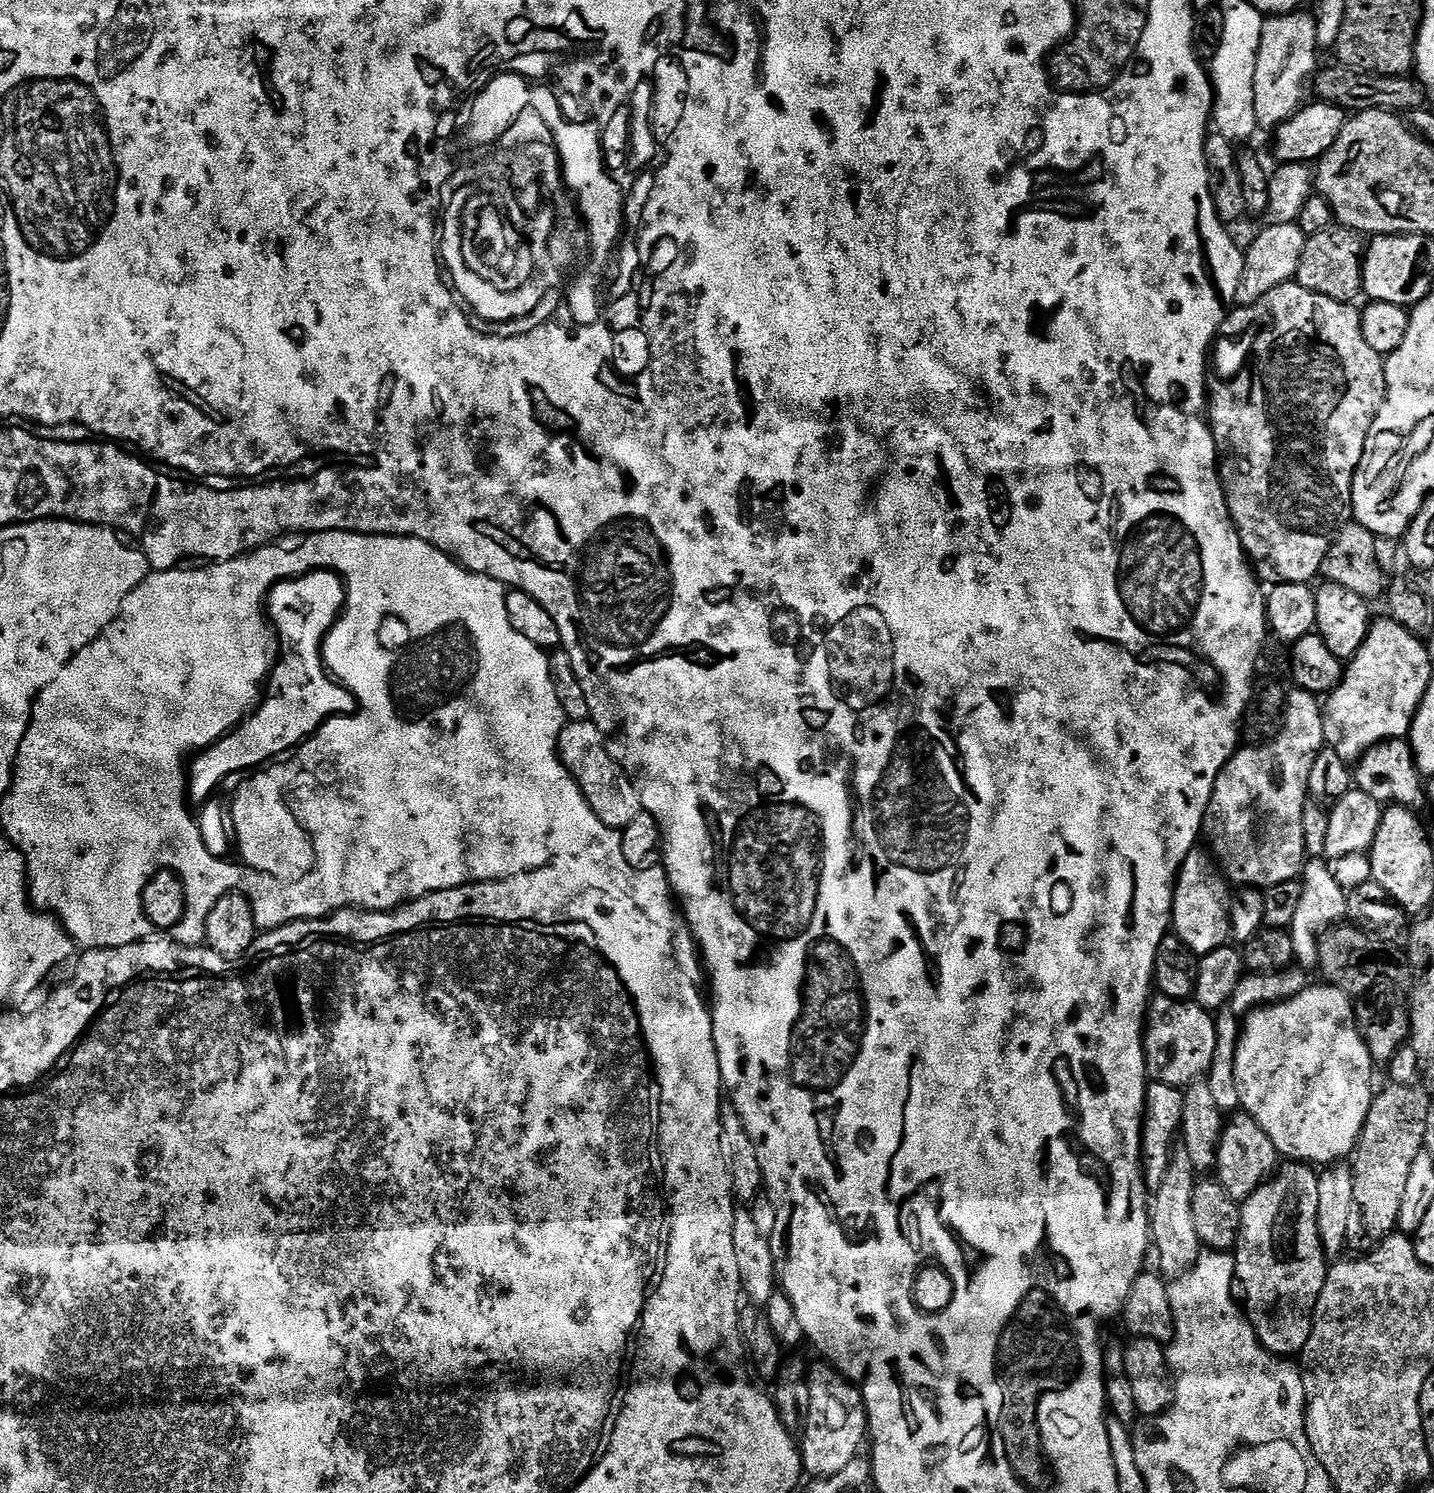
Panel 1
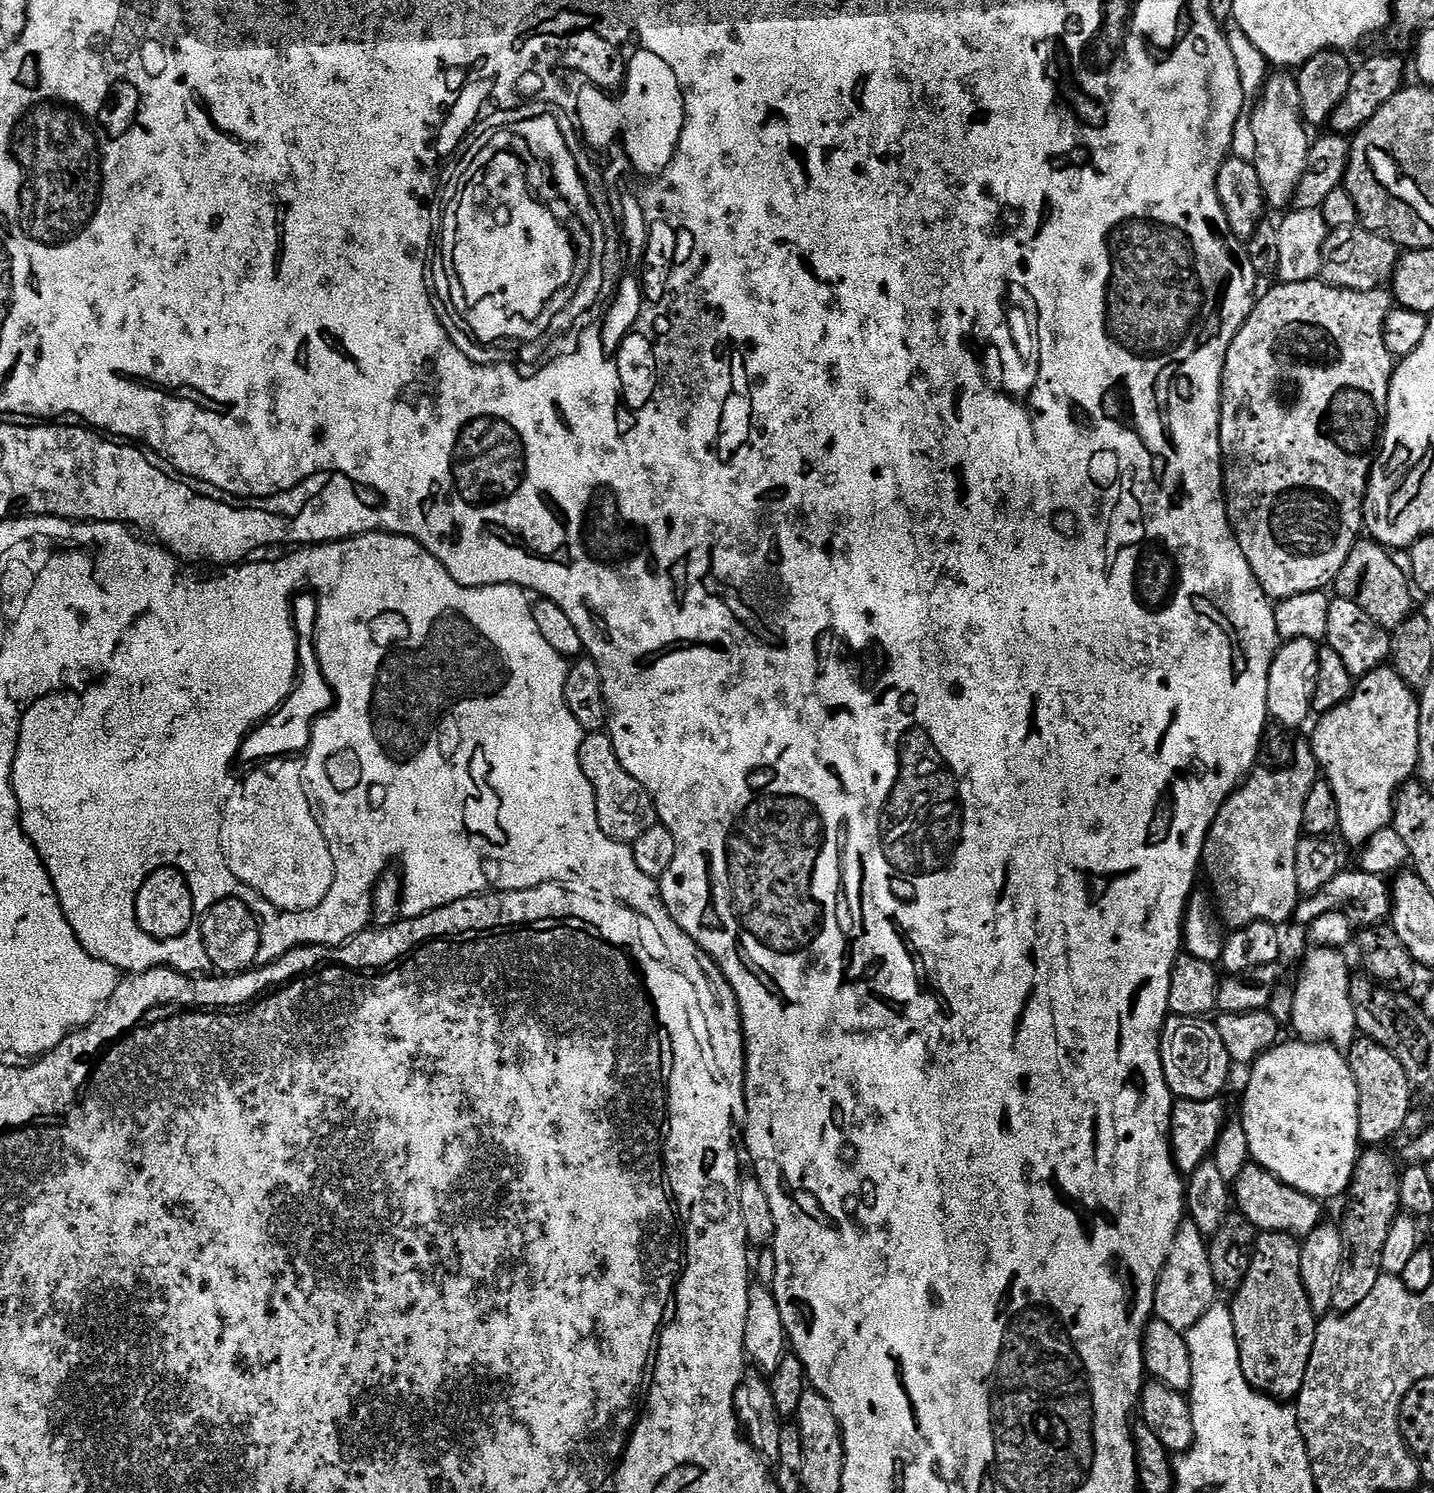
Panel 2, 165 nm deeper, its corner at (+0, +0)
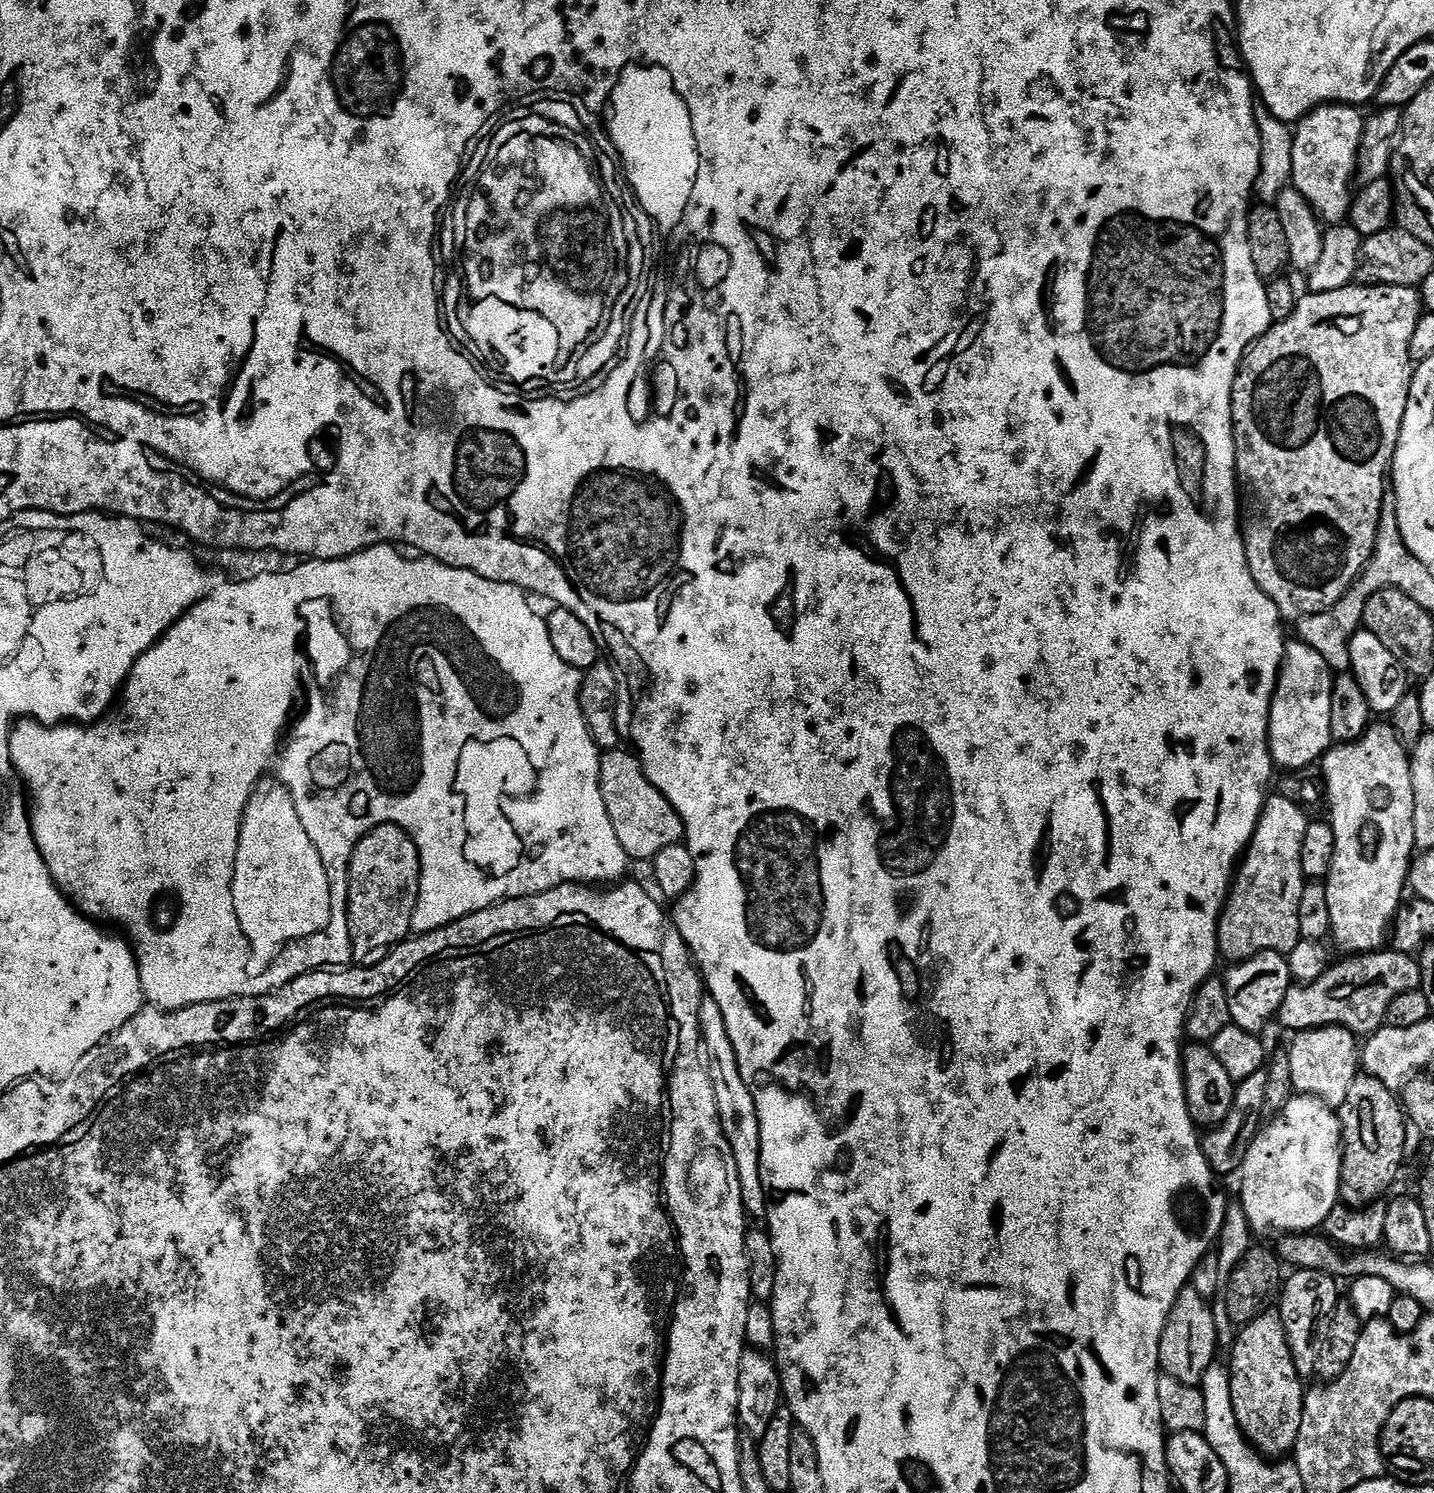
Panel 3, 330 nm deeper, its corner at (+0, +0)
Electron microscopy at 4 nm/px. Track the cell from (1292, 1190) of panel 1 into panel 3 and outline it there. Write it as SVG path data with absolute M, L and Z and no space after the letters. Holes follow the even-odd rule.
M1265 1310L1250 1323L1243 1325L1235 1333L1230 1353L1230 1398L1234 1414L1238 1418L1238 1426L1243 1430L1248 1443L1265 1458L1280 1458L1283 1457L1280 1456L1283 1452L1291 1453L1296 1446L1298 1430L1302 1430L1306 1384L1294 1366L1294 1358L1290 1354L1286 1330L1284 1323L1280 1321L1279 1311Z

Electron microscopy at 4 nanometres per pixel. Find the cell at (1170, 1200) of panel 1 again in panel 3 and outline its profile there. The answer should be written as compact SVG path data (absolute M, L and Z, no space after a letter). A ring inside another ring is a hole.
M1196 1287L1183 1288L1172 1307L1172 1313L1168 1315L1166 1326L1162 1330L1160 1339L1160 1366L1167 1375L1175 1378L1179 1384L1199 1385L1204 1379L1206 1370L1217 1359L1216 1350L1218 1343L1216 1339L1215 1320L1212 1313L1211 1303L1202 1294L1198 1294Z

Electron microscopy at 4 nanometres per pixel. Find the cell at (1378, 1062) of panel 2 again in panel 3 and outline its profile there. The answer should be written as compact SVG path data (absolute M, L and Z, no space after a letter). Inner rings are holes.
M1359 1074L1347 1091L1346 1100L1338 1109L1342 1129L1342 1166L1340 1167L1340 1200L1353 1210L1365 1209L1377 1203L1380 1196L1396 1180L1400 1172L1400 1163L1404 1160L1404 1126L1406 1115L1401 1101L1378 1078Z

